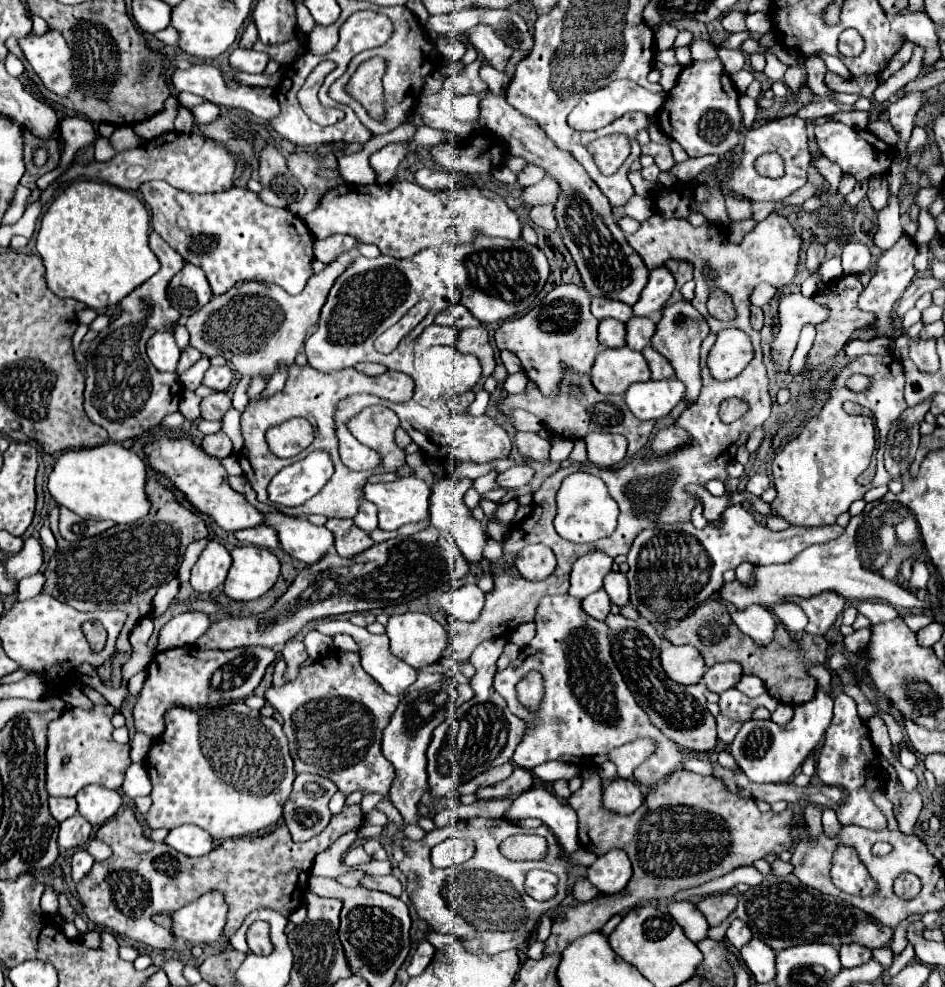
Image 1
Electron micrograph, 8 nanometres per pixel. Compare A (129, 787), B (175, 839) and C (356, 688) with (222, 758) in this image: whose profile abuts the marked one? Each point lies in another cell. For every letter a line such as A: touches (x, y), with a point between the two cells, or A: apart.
A: touches (149, 777)
B: touches (199, 827)
C: touches (288, 743)

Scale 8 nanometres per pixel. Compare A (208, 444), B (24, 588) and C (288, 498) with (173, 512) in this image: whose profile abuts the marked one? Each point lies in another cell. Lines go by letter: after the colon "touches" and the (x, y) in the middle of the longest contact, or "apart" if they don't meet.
A: apart
B: touches (45, 580)
C: apart

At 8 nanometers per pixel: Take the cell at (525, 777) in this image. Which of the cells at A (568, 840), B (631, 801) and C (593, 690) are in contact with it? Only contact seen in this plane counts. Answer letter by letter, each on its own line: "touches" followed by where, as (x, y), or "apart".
A: touches (522, 791)
B: apart
C: touches (522, 767)

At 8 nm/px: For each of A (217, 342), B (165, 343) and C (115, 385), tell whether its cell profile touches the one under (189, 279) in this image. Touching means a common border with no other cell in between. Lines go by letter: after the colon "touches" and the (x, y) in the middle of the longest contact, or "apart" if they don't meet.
A: touches (198, 309)
B: apart
C: touches (167, 284)

